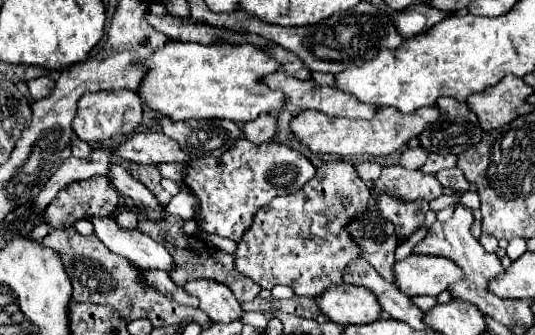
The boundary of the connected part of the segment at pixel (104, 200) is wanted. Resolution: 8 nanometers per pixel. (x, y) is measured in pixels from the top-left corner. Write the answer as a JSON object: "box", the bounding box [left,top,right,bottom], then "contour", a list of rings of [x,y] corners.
{"box":[45,177,117,229],"contour":[[[91,177],[85,181],[75,181],[63,187],[57,197],[47,205],[45,209],[45,223],[51,225],[51,229],[61,227],[73,227],[77,219],[83,219],[85,215],[111,215],[111,211],[117,205],[117,191],[111,187],[107,177]]]}

